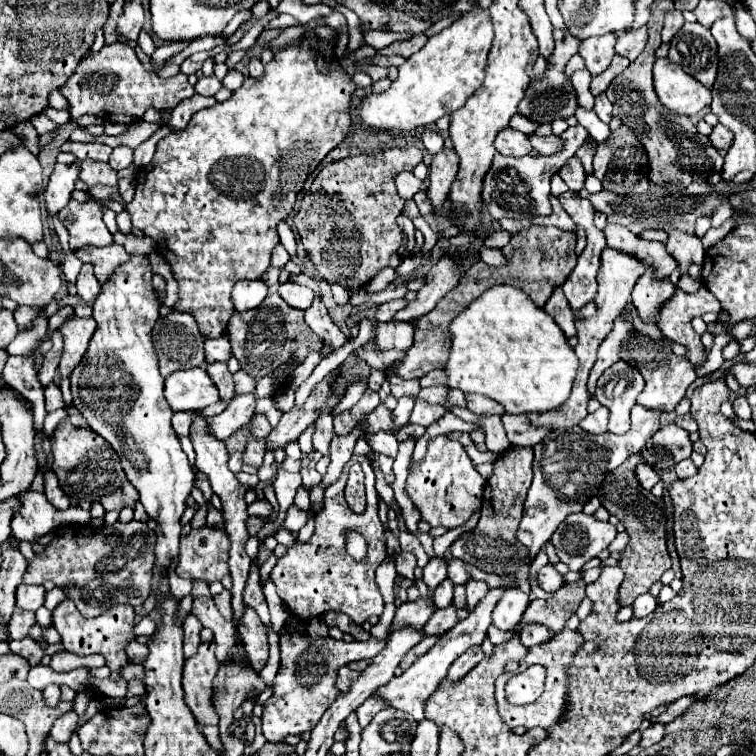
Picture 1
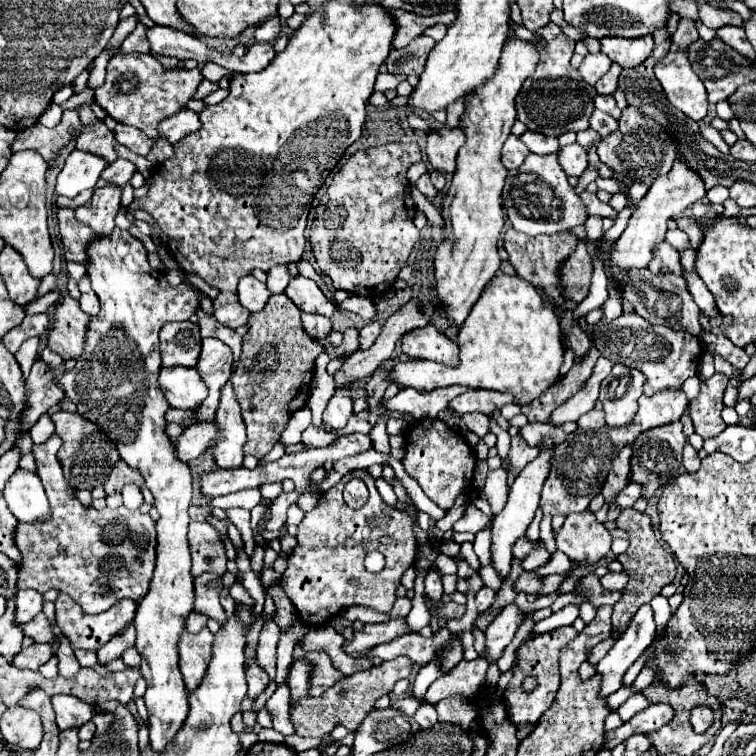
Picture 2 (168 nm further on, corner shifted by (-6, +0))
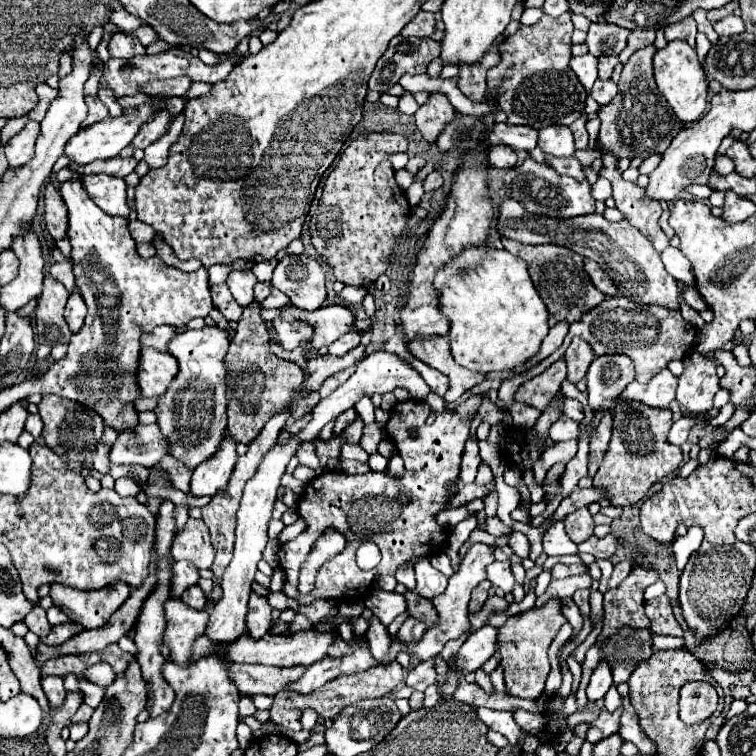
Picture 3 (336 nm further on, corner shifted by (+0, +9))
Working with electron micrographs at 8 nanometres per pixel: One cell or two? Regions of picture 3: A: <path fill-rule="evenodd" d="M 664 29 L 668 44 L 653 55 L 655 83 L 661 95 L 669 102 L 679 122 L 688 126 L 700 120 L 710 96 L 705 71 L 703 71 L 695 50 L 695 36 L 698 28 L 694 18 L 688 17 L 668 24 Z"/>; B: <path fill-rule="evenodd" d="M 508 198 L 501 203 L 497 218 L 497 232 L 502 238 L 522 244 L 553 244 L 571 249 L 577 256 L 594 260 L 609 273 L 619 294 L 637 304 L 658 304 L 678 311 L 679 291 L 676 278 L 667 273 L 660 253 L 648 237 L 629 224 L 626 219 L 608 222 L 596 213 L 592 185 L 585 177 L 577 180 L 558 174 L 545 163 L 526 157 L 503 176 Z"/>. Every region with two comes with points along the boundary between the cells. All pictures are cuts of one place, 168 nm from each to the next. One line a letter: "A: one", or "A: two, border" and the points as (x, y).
A: two, border (668, 42), (673, 39), (680, 39), (694, 49)
B: two, border (508, 198), (519, 200), (531, 212), (552, 217), (566, 218), (595, 213)

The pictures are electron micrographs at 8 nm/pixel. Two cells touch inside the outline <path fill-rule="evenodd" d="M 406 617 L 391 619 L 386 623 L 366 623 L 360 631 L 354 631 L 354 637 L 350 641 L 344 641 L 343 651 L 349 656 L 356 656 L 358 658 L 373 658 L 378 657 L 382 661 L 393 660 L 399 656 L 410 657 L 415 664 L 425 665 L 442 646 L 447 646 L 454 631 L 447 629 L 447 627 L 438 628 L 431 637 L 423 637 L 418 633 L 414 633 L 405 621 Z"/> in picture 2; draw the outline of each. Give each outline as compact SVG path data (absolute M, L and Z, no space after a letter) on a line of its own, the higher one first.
M406 617L391 619L386 623L366 623L360 631L354 631L354 637L350 641L344 641L343 651L349 656L357 656L380 643L391 642L399 637L413 633L405 621Z
M447 627L438 628L431 637L423 637L418 633L409 633L404 637L399 637L391 642L380 643L375 645L367 652L358 654L358 658L373 658L378 657L382 661L393 660L399 656L410 657L415 664L425 665L442 646L447 646L454 631L447 629Z

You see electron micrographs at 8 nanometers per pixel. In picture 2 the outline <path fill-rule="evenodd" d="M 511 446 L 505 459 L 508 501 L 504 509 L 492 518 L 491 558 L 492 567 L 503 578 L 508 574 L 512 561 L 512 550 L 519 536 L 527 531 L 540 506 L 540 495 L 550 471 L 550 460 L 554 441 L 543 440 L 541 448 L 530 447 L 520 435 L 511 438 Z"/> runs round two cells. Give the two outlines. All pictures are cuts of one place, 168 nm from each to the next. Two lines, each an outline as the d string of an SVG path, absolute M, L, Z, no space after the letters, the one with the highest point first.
M520 435L511 438L511 446L505 459L504 470L507 475L507 487L511 487L519 473L532 461L539 457L540 448L530 447Z
M543 440L539 457L536 457L532 463L529 463L525 469L523 469L523 472L519 473L519 476L516 477L515 482L512 483L509 488L508 501L505 504L504 509L492 518L492 567L495 568L496 573L500 576L500 578L503 578L504 575L508 574L515 542L519 536L525 534L529 524L535 517L535 512L540 506L541 490L550 471L550 460L553 447L554 441Z

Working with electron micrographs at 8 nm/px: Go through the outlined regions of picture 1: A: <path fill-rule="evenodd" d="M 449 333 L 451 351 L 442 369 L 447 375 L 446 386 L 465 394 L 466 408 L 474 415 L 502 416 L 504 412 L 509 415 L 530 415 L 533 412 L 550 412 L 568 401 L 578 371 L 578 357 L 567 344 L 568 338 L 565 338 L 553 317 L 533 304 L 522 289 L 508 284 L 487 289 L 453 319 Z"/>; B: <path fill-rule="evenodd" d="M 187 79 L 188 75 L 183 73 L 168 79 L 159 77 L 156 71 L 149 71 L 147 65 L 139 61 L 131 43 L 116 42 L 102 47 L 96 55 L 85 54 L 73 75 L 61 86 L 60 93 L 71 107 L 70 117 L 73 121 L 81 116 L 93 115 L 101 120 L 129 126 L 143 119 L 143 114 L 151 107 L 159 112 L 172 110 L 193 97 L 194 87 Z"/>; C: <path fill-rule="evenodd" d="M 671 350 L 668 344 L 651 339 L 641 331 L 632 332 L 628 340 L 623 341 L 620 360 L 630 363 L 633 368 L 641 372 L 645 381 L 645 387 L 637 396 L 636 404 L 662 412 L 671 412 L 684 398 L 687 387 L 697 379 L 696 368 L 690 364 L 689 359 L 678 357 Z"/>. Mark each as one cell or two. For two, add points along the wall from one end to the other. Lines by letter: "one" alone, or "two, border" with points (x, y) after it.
A: two, border (463, 393), (471, 392), (489, 396), (504, 411)
B: one
C: one

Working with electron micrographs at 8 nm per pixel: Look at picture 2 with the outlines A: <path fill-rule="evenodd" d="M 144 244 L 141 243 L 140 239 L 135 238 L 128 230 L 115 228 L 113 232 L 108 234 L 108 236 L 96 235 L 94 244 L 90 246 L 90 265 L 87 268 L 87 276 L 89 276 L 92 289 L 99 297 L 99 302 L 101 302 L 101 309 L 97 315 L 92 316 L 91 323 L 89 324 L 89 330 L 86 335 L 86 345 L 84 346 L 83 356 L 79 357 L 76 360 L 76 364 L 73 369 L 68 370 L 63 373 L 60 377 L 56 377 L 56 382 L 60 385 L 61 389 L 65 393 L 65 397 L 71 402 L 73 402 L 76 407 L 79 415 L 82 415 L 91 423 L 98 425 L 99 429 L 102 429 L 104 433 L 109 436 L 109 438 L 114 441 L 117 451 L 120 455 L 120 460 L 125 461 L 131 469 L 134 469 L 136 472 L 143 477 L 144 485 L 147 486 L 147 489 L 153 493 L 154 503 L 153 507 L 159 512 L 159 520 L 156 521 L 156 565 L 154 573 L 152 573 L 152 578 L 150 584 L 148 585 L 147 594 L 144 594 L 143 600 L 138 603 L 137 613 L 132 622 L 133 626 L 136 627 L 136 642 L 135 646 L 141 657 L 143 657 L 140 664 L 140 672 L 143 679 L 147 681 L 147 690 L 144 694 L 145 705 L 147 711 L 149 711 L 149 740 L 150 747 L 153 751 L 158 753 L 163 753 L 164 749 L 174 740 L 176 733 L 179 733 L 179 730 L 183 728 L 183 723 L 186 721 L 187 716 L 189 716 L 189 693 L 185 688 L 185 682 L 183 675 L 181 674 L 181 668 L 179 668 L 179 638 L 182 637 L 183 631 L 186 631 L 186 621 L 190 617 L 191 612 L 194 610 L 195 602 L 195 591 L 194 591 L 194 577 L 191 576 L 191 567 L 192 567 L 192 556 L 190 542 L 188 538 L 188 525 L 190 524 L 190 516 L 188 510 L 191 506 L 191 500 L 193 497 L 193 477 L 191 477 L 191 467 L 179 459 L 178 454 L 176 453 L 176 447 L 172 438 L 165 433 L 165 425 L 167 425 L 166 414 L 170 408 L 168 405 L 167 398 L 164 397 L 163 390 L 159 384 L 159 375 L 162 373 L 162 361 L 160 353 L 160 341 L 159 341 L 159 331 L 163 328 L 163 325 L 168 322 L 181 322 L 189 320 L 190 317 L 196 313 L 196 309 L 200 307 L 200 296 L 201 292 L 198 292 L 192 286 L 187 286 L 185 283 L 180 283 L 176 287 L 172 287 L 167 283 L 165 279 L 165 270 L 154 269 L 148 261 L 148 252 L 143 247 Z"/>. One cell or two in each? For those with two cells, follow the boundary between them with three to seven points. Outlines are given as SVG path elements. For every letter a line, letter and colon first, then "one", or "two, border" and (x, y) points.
A: one

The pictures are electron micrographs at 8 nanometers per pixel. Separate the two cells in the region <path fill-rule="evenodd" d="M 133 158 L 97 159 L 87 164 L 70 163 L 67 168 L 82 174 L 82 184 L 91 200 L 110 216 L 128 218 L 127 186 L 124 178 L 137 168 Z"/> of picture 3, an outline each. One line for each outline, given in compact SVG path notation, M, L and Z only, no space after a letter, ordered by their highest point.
M115 157L114 159L108 160L97 159L93 162L82 165L70 163L67 168L73 172L79 172L79 174L82 175L105 173L124 179L137 168L137 163L138 161L133 157Z
M97 173L82 176L82 184L91 200L98 204L110 216L128 218L131 212L128 206L127 186L123 178Z

